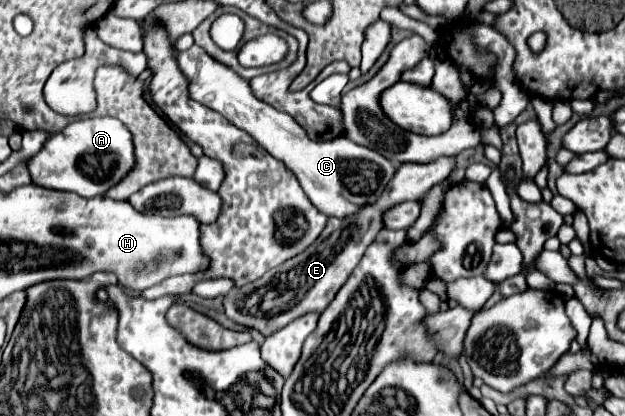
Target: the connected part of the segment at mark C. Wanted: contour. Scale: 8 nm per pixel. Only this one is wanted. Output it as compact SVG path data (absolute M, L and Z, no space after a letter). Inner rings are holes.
M192 45L188 51L178 55L178 67L190 81L190 97L218 113L230 123L248 131L272 157L280 159L298 177L304 193L310 197L314 207L328 217L350 217L364 205L380 199L382 189L394 175L394 165L380 153L362 147L348 137L340 135L330 141L312 141L304 129L282 111L258 101L250 91L246 79L234 73L230 67L214 61L202 47Z

